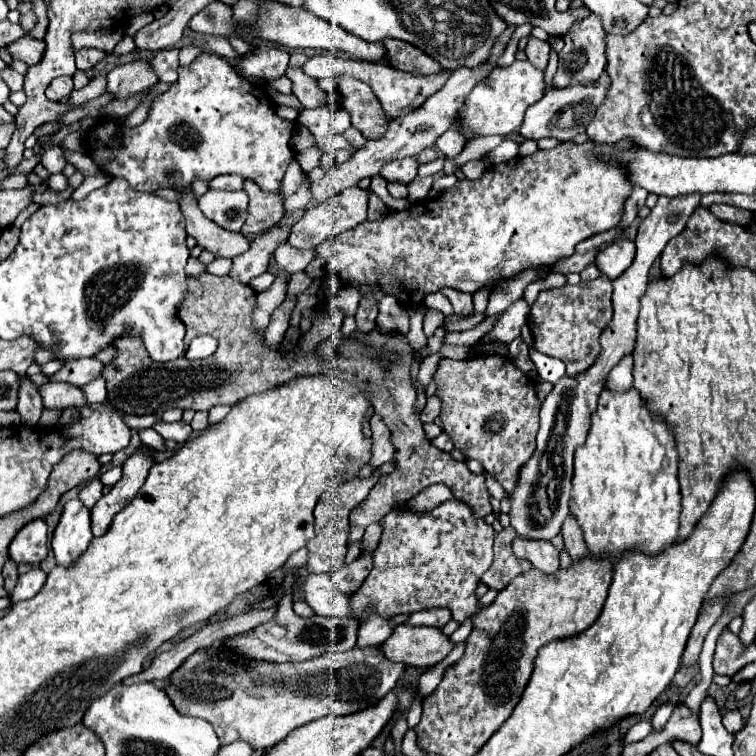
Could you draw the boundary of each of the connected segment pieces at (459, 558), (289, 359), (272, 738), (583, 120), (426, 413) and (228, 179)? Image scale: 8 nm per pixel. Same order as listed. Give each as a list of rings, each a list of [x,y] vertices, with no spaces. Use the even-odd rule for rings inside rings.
[[[434,484],[411,498],[411,506],[407,502],[397,504],[383,516],[379,522],[383,536],[375,554],[359,556],[353,564],[341,568],[333,576],[337,590],[343,594],[353,594],[363,584],[351,598],[351,616],[363,618],[375,610],[379,616],[391,618],[393,614],[407,614],[425,608],[449,608],[453,618],[463,622],[475,612],[479,600],[475,588],[479,576],[483,576],[493,564],[495,532],[485,520],[475,518],[467,504],[453,498],[451,488]],[[411,508],[417,512],[435,510],[417,514]]]
[[[207,272],[201,276],[189,276],[187,296],[181,308],[177,308],[177,316],[185,324],[187,334],[211,334],[217,338],[217,352],[205,360],[187,360],[185,356],[179,356],[173,362],[161,364],[147,356],[139,336],[121,336],[113,344],[117,358],[103,368],[109,402],[117,410],[135,416],[161,416],[169,408],[209,410],[217,404],[233,406],[251,394],[259,394],[295,376],[317,374],[325,368],[325,360],[319,360],[317,354],[323,342],[309,350],[309,364],[299,342],[293,342],[289,352],[285,352],[285,342],[277,348],[269,348],[263,340],[263,332],[253,330],[255,304],[257,292],[229,276],[213,276]]]
[[[355,646],[341,654],[323,654],[297,664],[243,662],[231,666],[225,660],[229,658],[217,660],[217,656],[213,656],[211,660],[205,652],[191,654],[185,664],[171,674],[167,694],[183,716],[197,716],[213,724],[223,746],[243,740],[255,750],[275,746],[291,730],[321,716],[345,716],[373,706],[393,690],[405,674],[405,666],[387,660],[381,646]]]
[[[607,70],[603,72],[603,76],[591,84],[573,84],[567,88],[549,88],[545,92],[545,96],[535,102],[531,108],[527,108],[525,112],[525,120],[521,126],[521,134],[523,138],[557,138],[557,140],[573,140],[577,134],[585,132],[587,124],[591,122],[591,116],[595,114],[595,108],[605,100],[607,96],[607,88],[611,86],[611,78],[607,76]]]
[[[439,396],[431,398],[431,400],[427,402],[427,406],[423,408],[423,412],[421,412],[421,422],[423,422],[423,424],[433,422],[433,420],[439,416],[439,408],[441,408],[441,400],[439,400]]]
[[[217,176],[209,182],[209,188],[215,190],[241,190],[243,178],[241,176]]]

